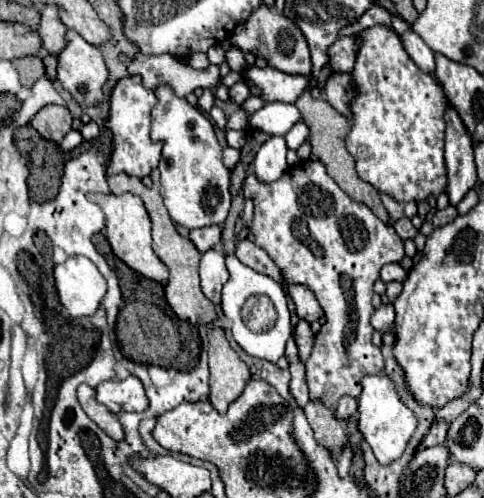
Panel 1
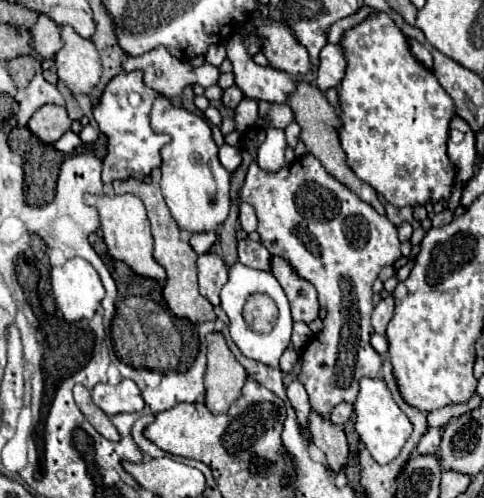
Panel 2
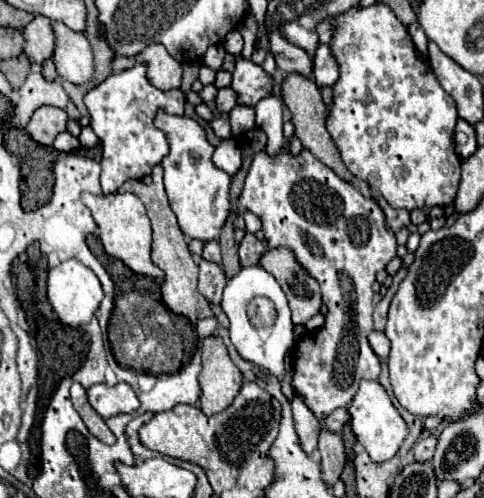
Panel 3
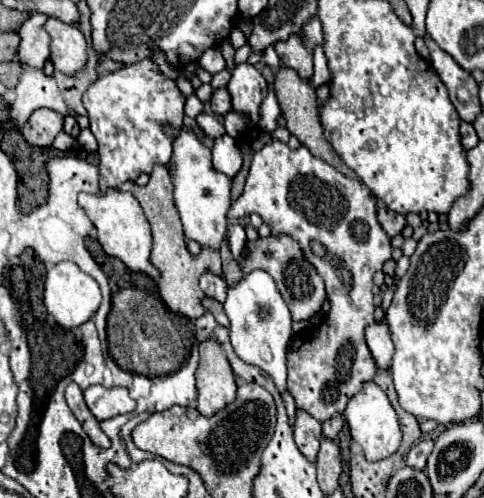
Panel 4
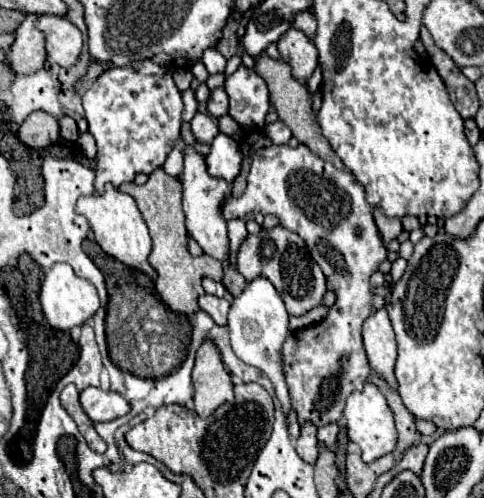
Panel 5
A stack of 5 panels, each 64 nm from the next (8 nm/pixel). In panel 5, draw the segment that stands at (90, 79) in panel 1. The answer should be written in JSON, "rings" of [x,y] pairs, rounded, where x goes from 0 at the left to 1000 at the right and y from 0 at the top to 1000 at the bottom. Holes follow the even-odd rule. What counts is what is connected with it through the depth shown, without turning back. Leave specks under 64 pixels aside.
{"rings":[[[83,28],[74,52],[95,72],[95,104],[103,124],[140,137],[161,120],[169,96],[169,68],[149,44],[140,44],[132,32]]]}

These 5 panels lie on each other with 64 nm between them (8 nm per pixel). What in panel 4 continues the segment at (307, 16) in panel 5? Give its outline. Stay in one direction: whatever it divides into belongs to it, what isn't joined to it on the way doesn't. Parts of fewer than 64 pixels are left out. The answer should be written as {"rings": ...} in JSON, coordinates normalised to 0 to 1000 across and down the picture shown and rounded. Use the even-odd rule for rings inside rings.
{"rings":[[[653,32],[645,40],[628,44],[628,80],[636,84],[636,92],[665,88],[665,52]]]}

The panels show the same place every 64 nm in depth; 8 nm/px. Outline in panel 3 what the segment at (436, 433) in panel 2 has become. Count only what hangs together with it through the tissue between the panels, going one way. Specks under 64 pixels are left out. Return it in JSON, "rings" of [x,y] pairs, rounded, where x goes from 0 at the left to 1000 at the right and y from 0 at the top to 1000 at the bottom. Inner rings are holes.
{"rings":[[[884,876],[884,880],[872,880],[868,888],[860,888],[855,896],[855,924],[876,932],[893,920],[897,912],[897,900],[901,900],[901,880],[897,876]]]}

